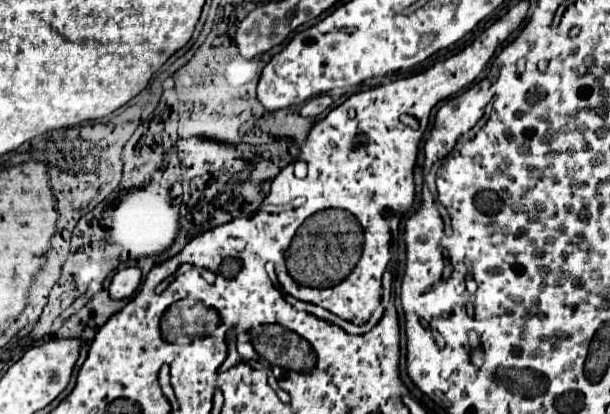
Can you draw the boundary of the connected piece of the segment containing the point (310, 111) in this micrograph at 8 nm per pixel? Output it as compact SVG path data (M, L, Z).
M318 95L314 99L310 99L308 103L302 105L300 115L302 117L318 117L322 111L326 111L332 105L332 97L330 95Z

